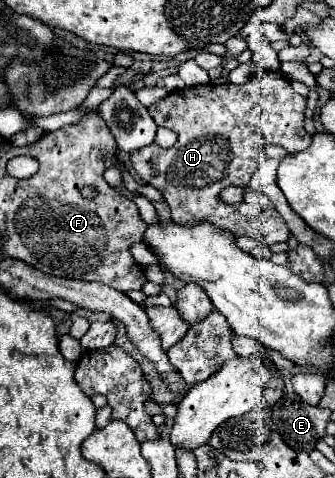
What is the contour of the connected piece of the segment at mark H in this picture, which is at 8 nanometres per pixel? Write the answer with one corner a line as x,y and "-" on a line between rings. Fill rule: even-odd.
281,71
255,73
243,85
195,85
169,93
165,99
149,107
151,117
159,127
177,133
177,141
169,149
147,145
129,153
137,175
159,189
171,207
171,217
177,223
211,221
219,229
233,231
235,237
251,237
263,245
273,245
289,239
289,227
275,211
265,193
249,189
249,179
263,157
263,145
275,143
289,153
303,151
311,143
311,135
303,129
307,97
293,91
291,81
-
237,185
245,189
243,201
225,205
219,201
219,191

